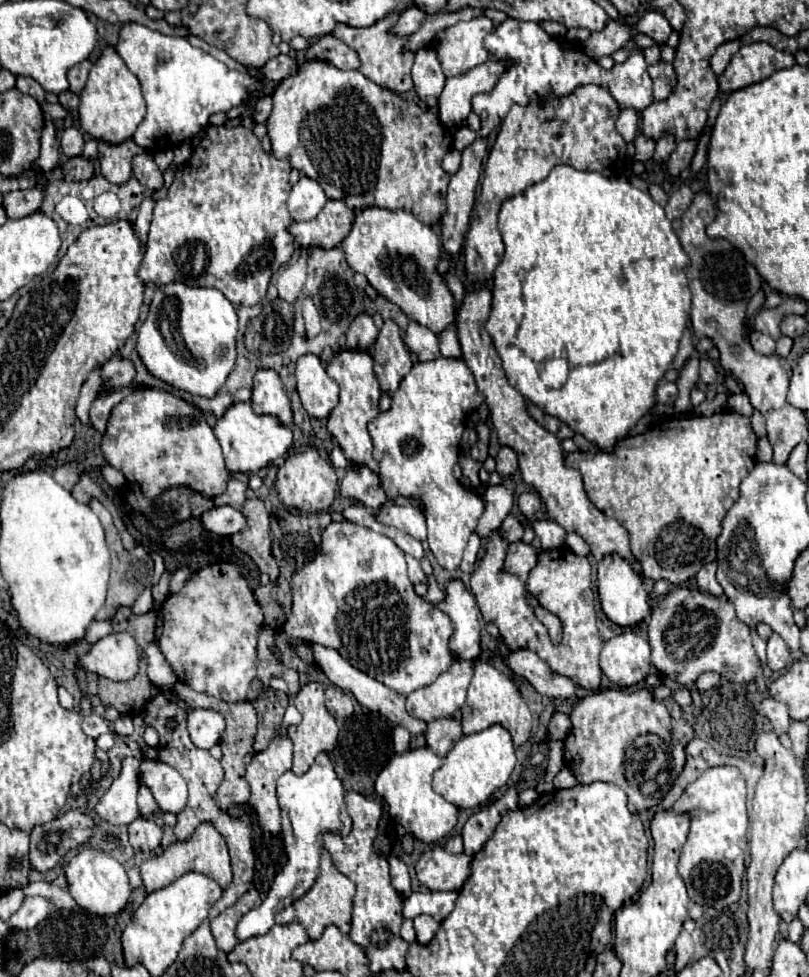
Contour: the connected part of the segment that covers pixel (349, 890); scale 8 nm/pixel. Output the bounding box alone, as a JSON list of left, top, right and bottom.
[275,850,355,940]

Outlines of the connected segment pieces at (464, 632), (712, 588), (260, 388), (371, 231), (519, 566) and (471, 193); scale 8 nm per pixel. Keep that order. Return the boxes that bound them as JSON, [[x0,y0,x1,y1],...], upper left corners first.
[[437,578,481,660],[697,564,723,596],[251,370,293,424],[341,208,455,338],[505,542,541,580],[441,138,487,254]]

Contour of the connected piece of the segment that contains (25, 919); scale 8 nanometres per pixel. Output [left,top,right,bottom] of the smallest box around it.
[7,898,51,930]

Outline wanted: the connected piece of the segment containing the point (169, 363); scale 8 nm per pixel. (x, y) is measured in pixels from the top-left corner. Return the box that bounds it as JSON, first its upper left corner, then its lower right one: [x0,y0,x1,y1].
[137,282,237,398]

